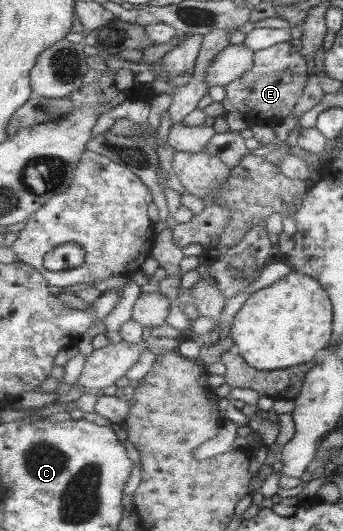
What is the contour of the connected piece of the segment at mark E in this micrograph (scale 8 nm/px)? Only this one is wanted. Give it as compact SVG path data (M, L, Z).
M290 41L255 52L254 66L226 89L226 97L221 103L227 113L251 112L245 114L250 124L256 120L273 119L274 116L285 118L300 102L311 69L309 60Z

